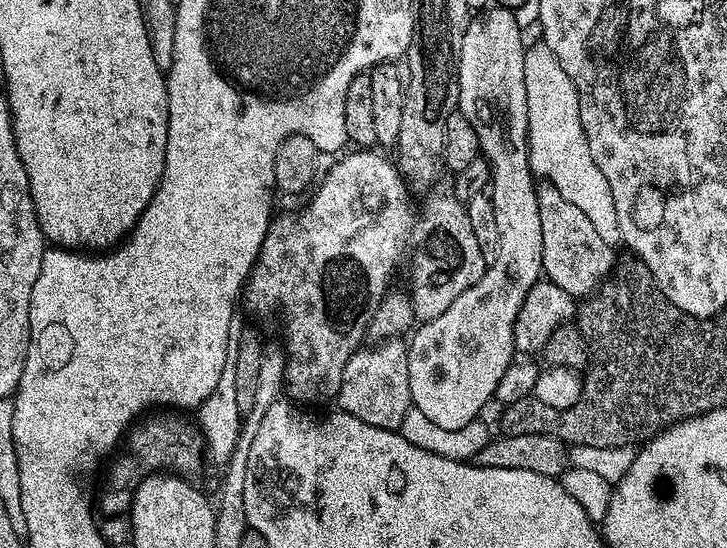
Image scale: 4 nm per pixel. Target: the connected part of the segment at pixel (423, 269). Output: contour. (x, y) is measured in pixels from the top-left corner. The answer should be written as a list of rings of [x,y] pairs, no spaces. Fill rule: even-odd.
[[[352,150],[349,156],[341,155],[333,163],[332,169],[319,181],[315,191],[311,193],[311,196],[313,195],[312,201],[297,216],[284,216],[281,220],[279,217],[275,222],[269,224],[268,233],[262,242],[260,256],[256,260],[256,265],[252,267],[252,273],[248,275],[248,283],[242,289],[243,303],[244,300],[248,303],[250,311],[268,312],[271,308],[277,308],[280,311],[280,316],[284,319],[285,346],[283,345],[283,347],[286,349],[286,363],[284,366],[286,396],[287,399],[299,402],[304,406],[324,404],[327,400],[329,402],[335,401],[338,390],[342,386],[342,370],[346,370],[346,362],[350,362],[350,358],[355,354],[356,349],[365,343],[368,327],[374,318],[374,312],[378,310],[382,298],[387,296],[390,291],[388,279],[391,278],[396,263],[403,258],[404,252],[408,252],[408,260],[412,263],[410,295],[412,297],[412,309],[416,312],[417,321],[420,322],[438,318],[438,314],[445,312],[450,306],[450,302],[454,302],[454,298],[458,298],[458,294],[470,290],[470,286],[474,286],[474,282],[478,282],[478,278],[482,278],[486,267],[485,253],[480,251],[478,238],[474,238],[474,230],[470,230],[470,218],[468,217],[465,201],[457,199],[451,191],[436,192],[437,190],[432,190],[425,195],[429,196],[424,200],[424,209],[420,213],[412,212],[412,204],[408,201],[410,188],[404,177],[400,175],[399,167],[391,159],[388,161],[386,157],[379,156],[379,154],[384,155],[376,150]]]

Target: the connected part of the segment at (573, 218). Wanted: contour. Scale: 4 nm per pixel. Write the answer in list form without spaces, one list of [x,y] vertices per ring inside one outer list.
[[[537,187],[536,198],[538,214],[542,218],[543,275],[574,298],[591,296],[612,275],[612,269],[618,263],[618,256],[612,253],[613,245],[605,242],[598,230],[594,230],[594,222],[590,222],[584,212],[566,202],[557,188]]]

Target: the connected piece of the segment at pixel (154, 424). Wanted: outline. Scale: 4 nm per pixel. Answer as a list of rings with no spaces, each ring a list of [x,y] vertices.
[[[168,414],[165,420],[148,420],[145,424],[137,423],[127,437],[128,453],[120,460],[120,473],[104,488],[98,500],[98,508],[108,516],[120,516],[132,506],[132,494],[137,484],[149,474],[163,472],[178,476],[195,484],[203,485],[204,480],[204,443],[206,437],[195,423],[188,420],[175,420],[175,415]]]

